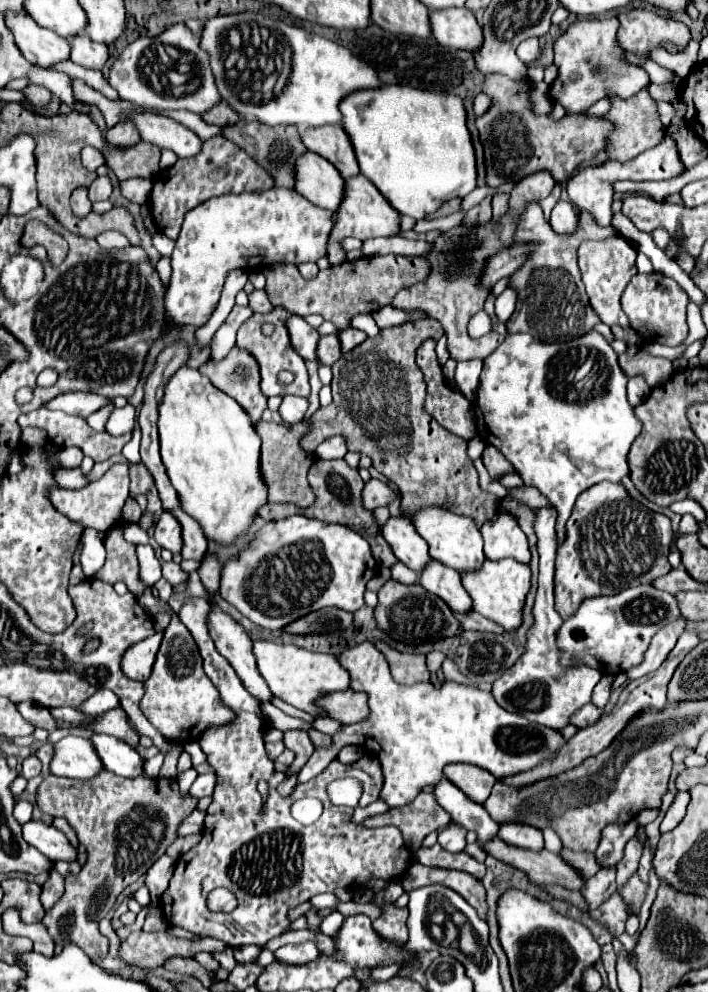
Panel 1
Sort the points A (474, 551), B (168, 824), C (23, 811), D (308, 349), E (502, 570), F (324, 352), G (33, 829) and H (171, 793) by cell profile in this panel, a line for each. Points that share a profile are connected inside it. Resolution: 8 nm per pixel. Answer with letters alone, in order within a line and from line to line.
A
B H
C
D
E
F
G

